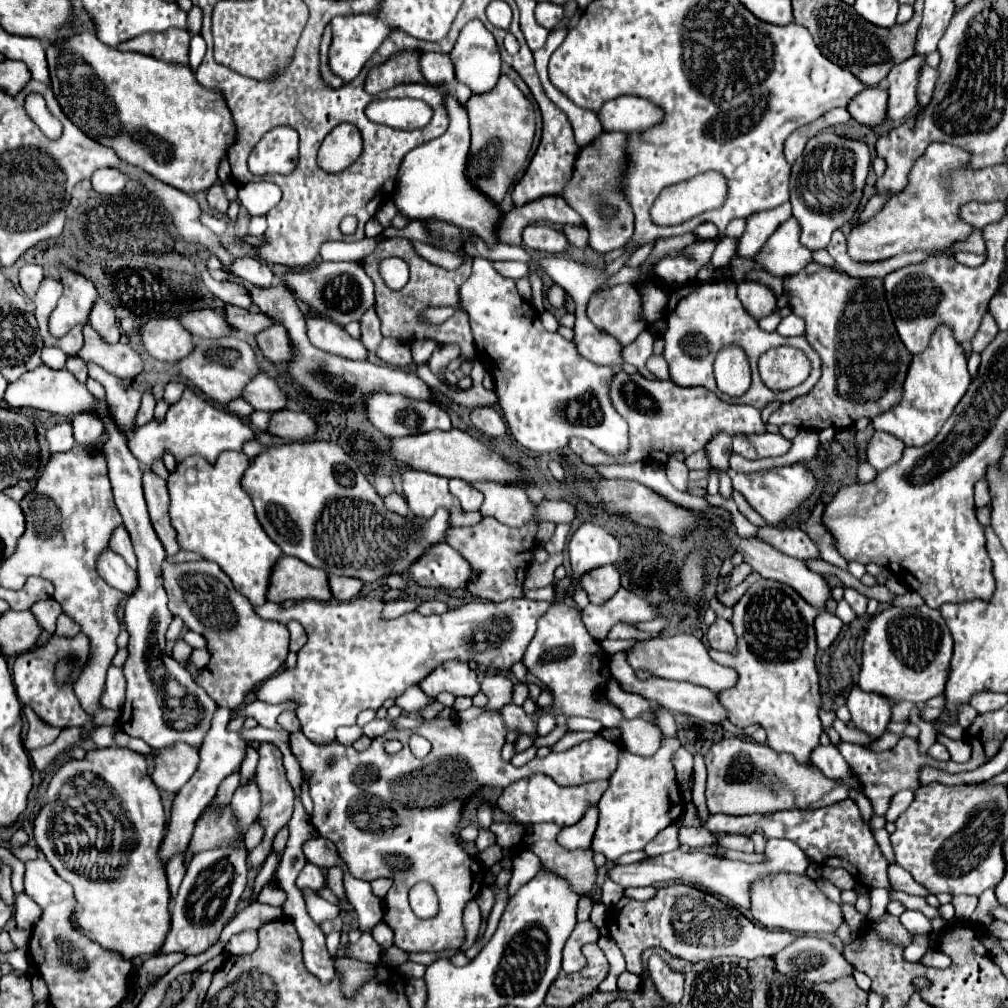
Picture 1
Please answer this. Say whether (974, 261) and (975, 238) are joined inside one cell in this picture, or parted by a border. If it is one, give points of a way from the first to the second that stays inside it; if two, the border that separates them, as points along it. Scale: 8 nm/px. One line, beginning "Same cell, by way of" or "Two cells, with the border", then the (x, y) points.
Two cells, with the border (953, 254), (960, 253), (961, 251), (966, 251), (977, 254), (979, 256), (985, 256)

